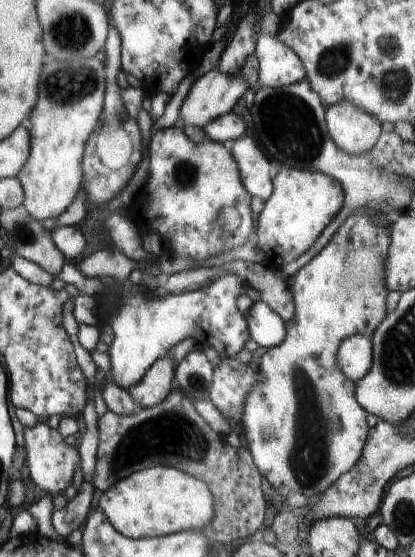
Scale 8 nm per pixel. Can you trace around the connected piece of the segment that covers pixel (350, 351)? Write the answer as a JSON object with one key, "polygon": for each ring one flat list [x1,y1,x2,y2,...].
{"polygon":[[355,334,341,342,337,350,337,368,353,383,369,373,372,362,372,343,367,335]]}

